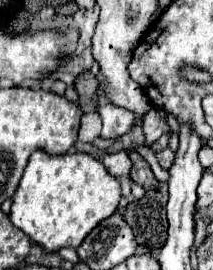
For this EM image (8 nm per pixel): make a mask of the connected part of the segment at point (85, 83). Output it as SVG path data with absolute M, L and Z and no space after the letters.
M89 71L81 73L77 79L75 79L75 89L79 93L79 99L81 99L81 109L87 113L87 111L93 111L97 109L97 87L99 87L99 79L95 75L91 75Z

